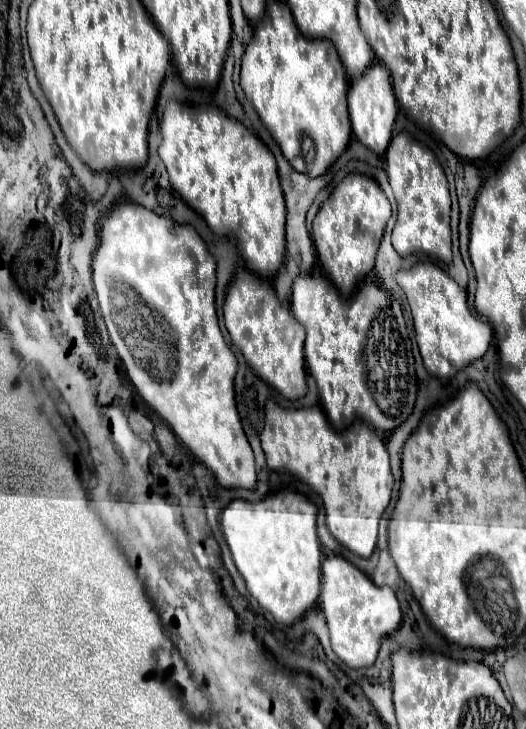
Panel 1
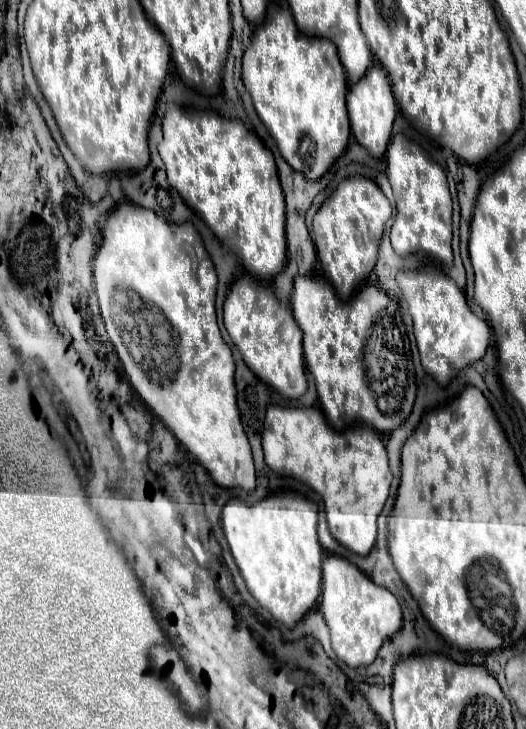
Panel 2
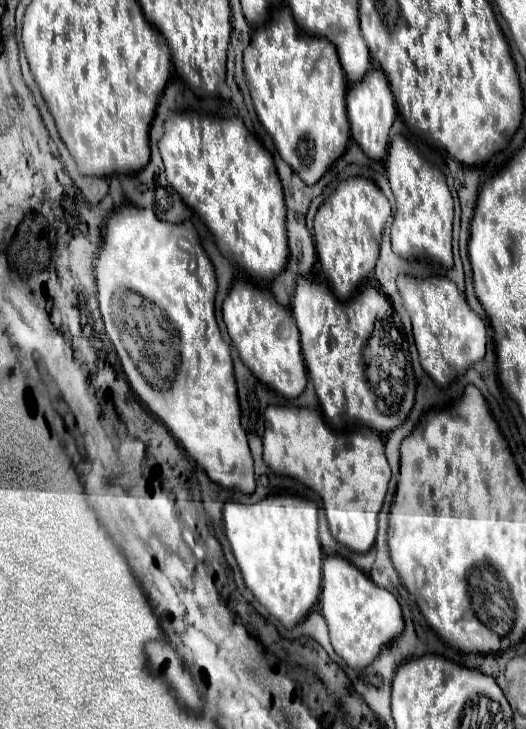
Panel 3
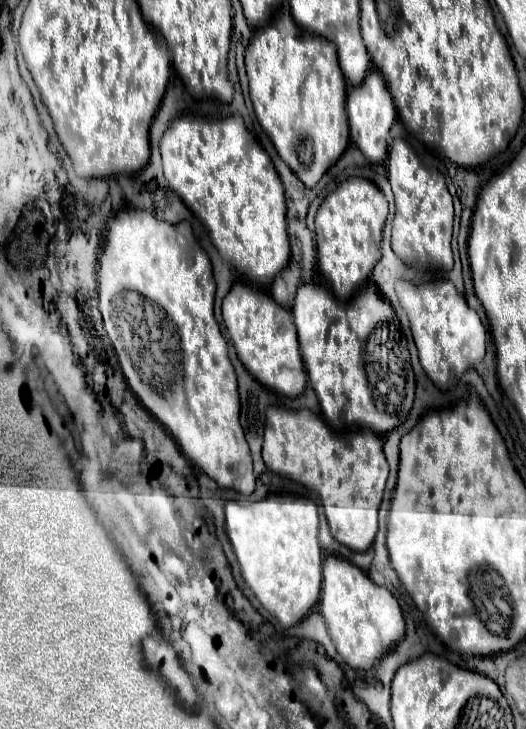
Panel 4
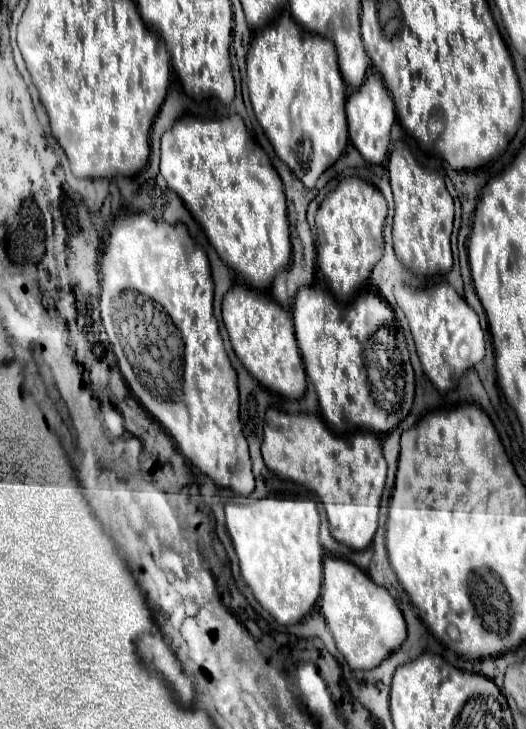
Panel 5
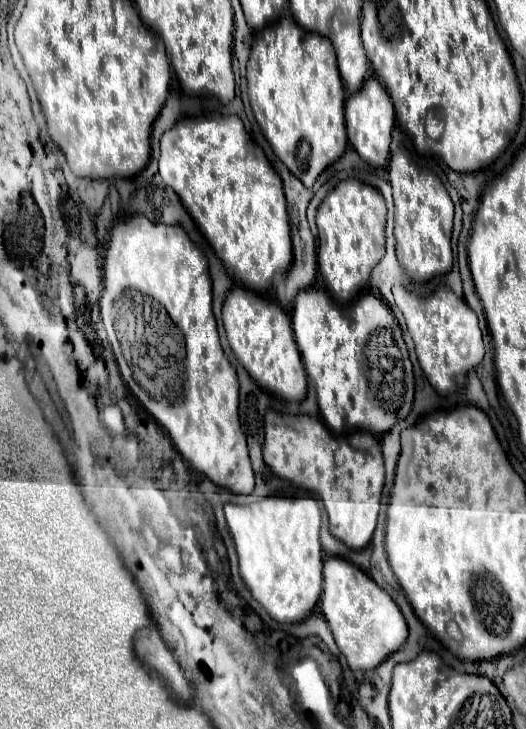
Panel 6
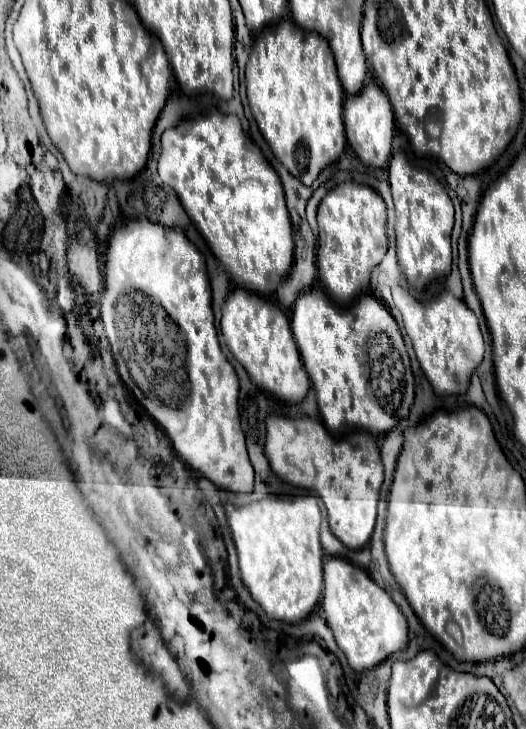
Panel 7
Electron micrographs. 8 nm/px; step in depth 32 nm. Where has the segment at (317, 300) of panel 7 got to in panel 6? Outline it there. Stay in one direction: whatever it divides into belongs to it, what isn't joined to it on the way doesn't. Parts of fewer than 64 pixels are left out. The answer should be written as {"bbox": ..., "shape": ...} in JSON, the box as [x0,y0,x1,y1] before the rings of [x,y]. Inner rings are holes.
{"bbox":[292,290,414,434],"shape":[[[302,290],[296,296],[292,312],[294,338],[306,374],[316,386],[324,424],[328,424],[334,434],[342,430],[344,422],[382,434],[390,430],[396,420],[404,420],[414,402],[412,364],[410,360],[404,360],[408,350],[404,348],[404,352],[400,352],[400,344],[392,344],[390,316],[394,314],[382,298],[374,294],[360,296],[356,302],[348,304],[348,316],[342,316],[340,308],[324,290]],[[348,316],[354,321],[348,320]],[[376,342],[382,342],[382,358],[376,358]],[[384,346],[388,348],[388,368]],[[370,396],[374,402],[368,400]]]}

